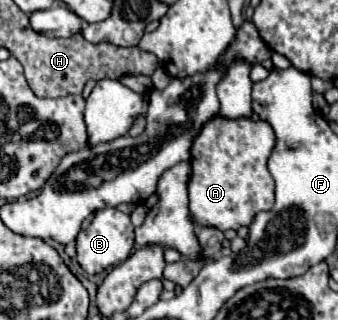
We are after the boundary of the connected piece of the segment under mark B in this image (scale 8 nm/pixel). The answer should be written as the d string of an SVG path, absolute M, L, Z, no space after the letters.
M101 209L93 215L91 223L75 239L77 263L83 267L85 273L97 275L123 263L131 255L133 245L135 245L135 239L133 239L133 225L129 215L121 213L119 209Z

